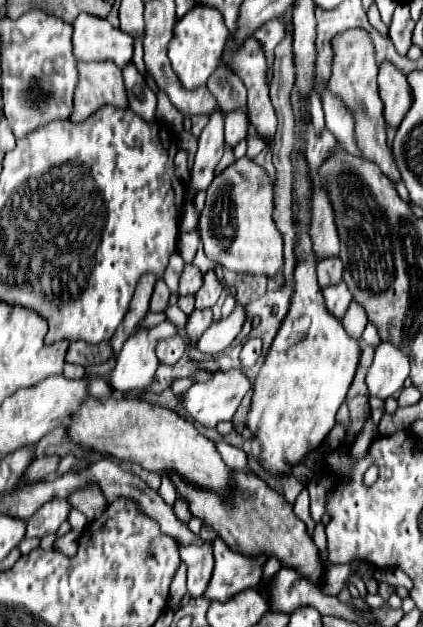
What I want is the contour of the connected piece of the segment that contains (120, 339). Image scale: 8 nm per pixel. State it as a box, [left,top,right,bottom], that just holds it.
[110,274,156,354]

